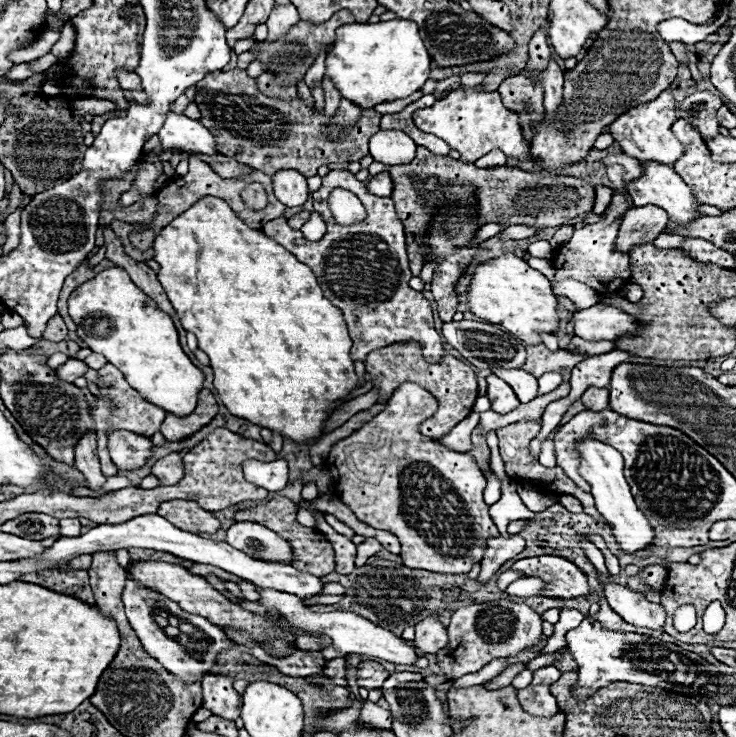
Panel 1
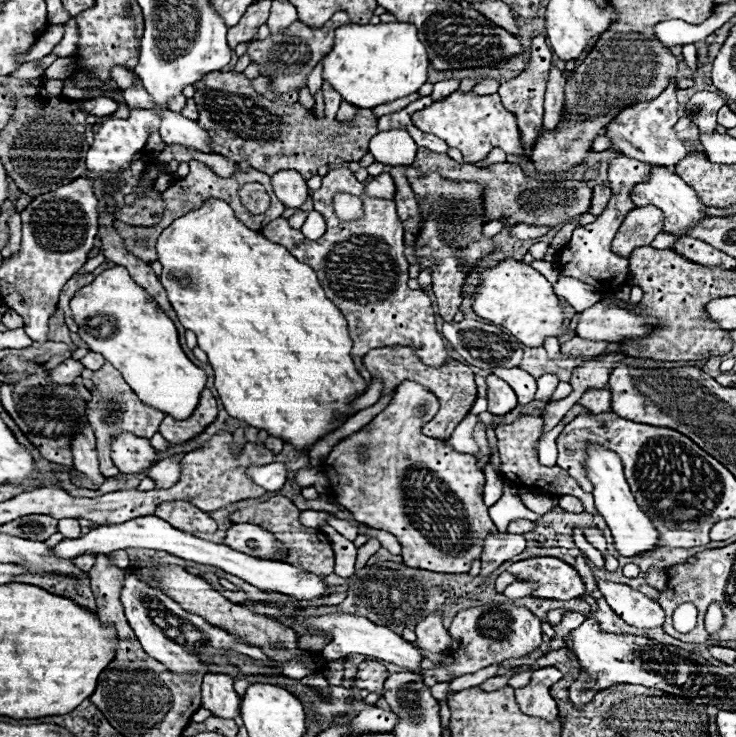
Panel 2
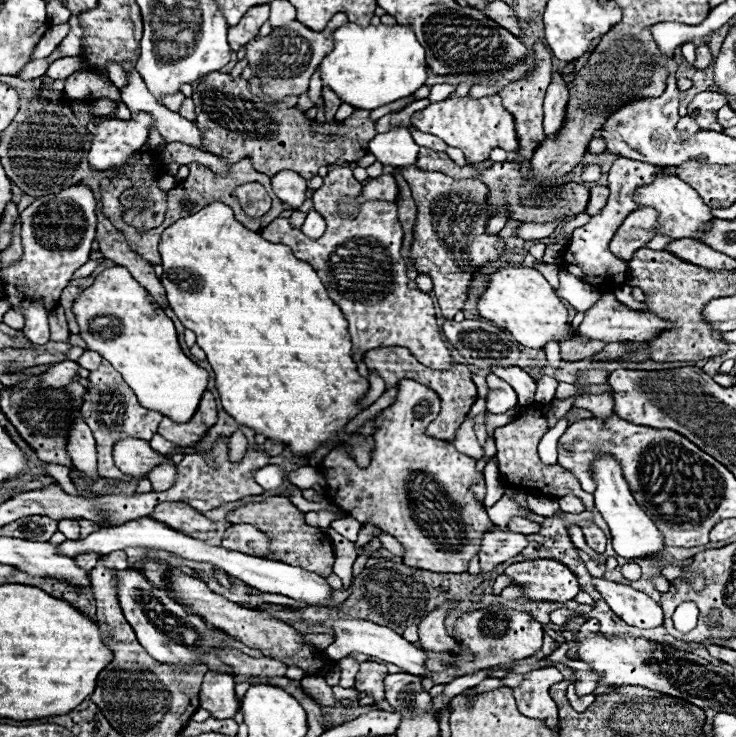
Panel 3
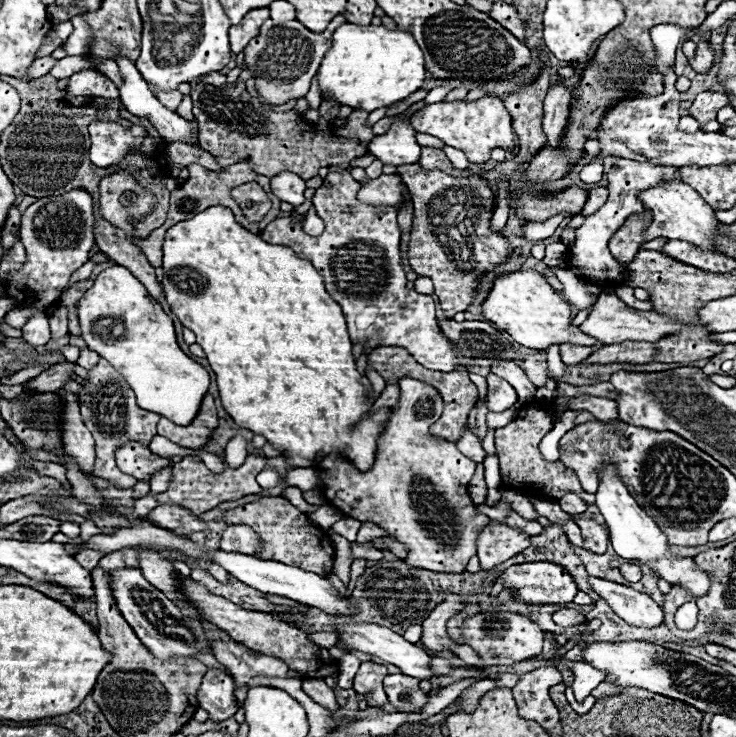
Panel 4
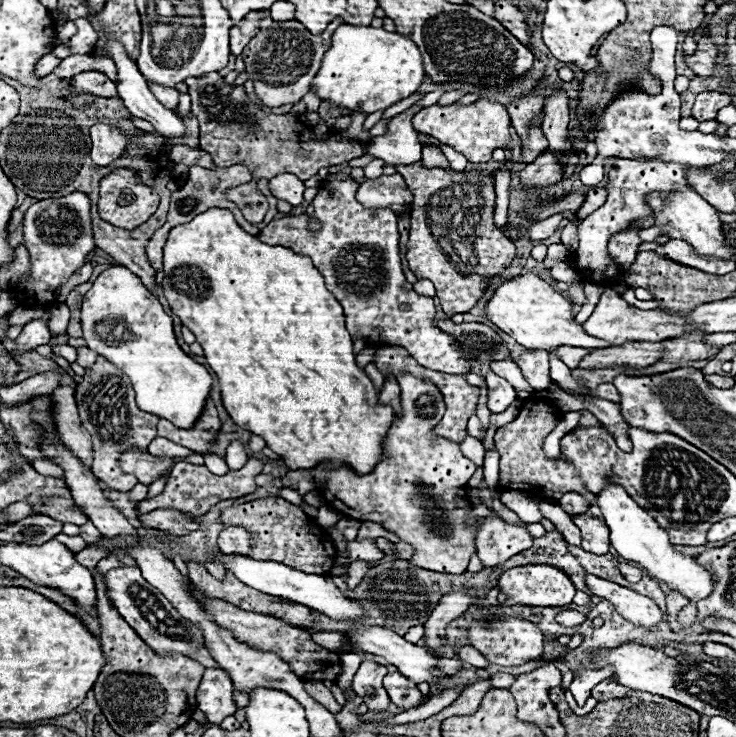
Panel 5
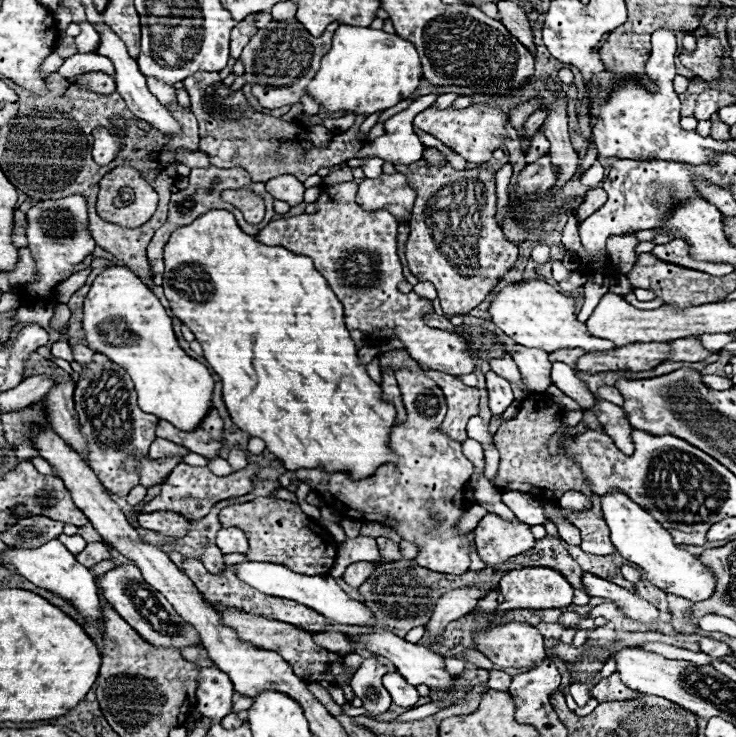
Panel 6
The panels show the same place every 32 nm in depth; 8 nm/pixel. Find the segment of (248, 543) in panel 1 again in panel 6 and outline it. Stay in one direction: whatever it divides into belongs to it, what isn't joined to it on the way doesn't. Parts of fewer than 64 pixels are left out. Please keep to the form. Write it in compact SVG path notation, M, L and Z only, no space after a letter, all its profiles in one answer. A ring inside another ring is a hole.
M222 528L216 536L216 544L222 554L246 554L248 540L240 528Z

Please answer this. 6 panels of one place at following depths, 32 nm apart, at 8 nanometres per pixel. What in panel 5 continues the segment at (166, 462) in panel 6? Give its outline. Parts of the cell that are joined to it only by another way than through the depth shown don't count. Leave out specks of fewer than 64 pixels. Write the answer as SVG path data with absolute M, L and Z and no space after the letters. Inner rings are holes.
M128 450L120 458L120 468L128 474L136 474L136 478L146 486L156 482L160 476L168 474L174 464L176 458L154 458L148 452L140 450Z

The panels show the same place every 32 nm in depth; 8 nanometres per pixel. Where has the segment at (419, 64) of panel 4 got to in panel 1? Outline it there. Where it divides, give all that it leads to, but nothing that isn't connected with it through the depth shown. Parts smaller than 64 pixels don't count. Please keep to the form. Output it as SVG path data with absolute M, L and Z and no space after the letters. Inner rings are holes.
M390 20L378 24L344 24L336 30L336 42L326 56L326 72L342 94L350 102L362 108L376 106L406 98L420 90L430 74L430 56L424 42L418 36L416 22Z

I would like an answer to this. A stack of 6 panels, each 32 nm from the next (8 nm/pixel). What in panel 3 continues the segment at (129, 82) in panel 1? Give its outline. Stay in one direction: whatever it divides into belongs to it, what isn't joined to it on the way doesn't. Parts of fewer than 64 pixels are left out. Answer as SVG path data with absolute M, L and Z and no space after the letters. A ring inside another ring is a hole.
M110 62L110 66L106 66L104 72L108 74L108 78L110 78L118 88L124 88L124 86L126 86L126 74L124 74L124 70L122 70L116 62Z

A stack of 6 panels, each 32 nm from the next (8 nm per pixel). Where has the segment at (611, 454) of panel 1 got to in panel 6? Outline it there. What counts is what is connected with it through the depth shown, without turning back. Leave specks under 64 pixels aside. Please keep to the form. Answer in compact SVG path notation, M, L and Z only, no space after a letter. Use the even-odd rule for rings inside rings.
M614 492L602 496L602 514L606 524L612 530L612 544L616 550L632 564L640 566L644 572L644 578L652 582L656 588L664 590L666 594L676 594L680 598L686 598L690 602L702 602L708 600L716 590L716 578L708 566L702 566L702 562L688 554L686 550L680 550L668 530L660 526L646 510L636 506L628 496Z

